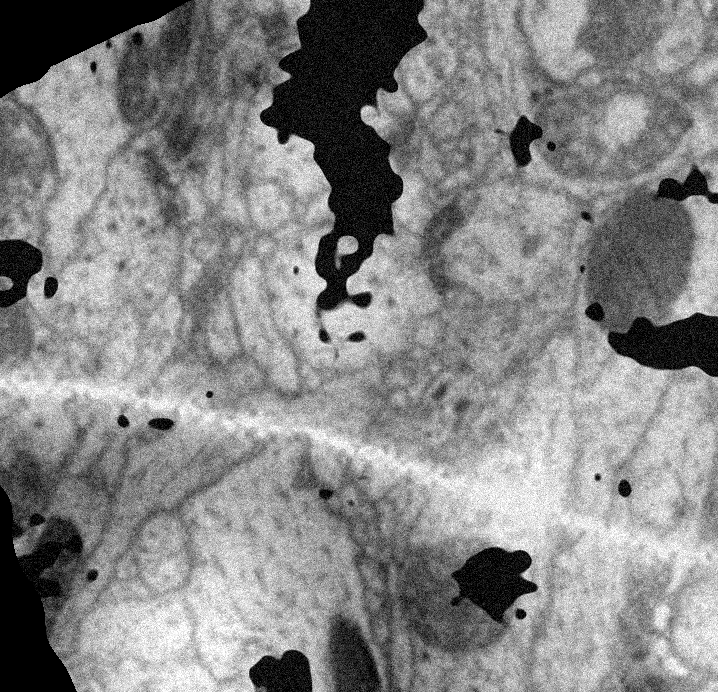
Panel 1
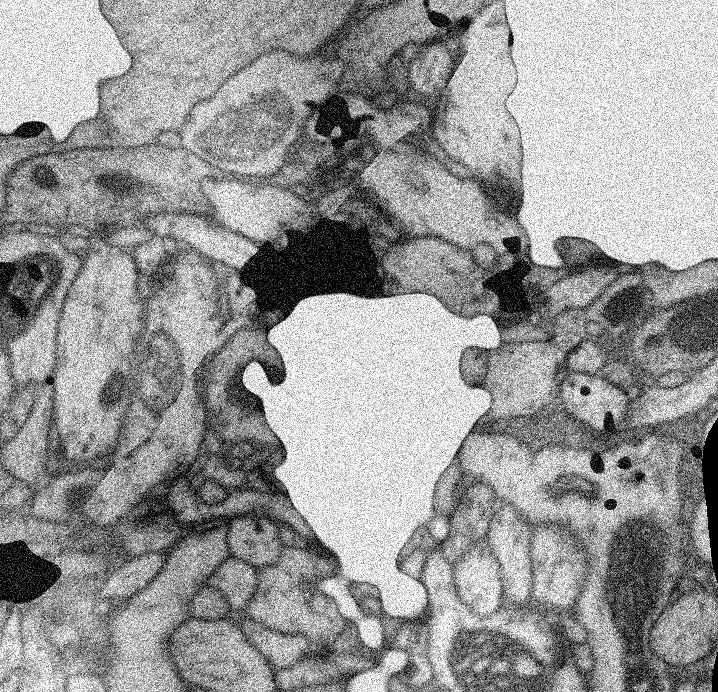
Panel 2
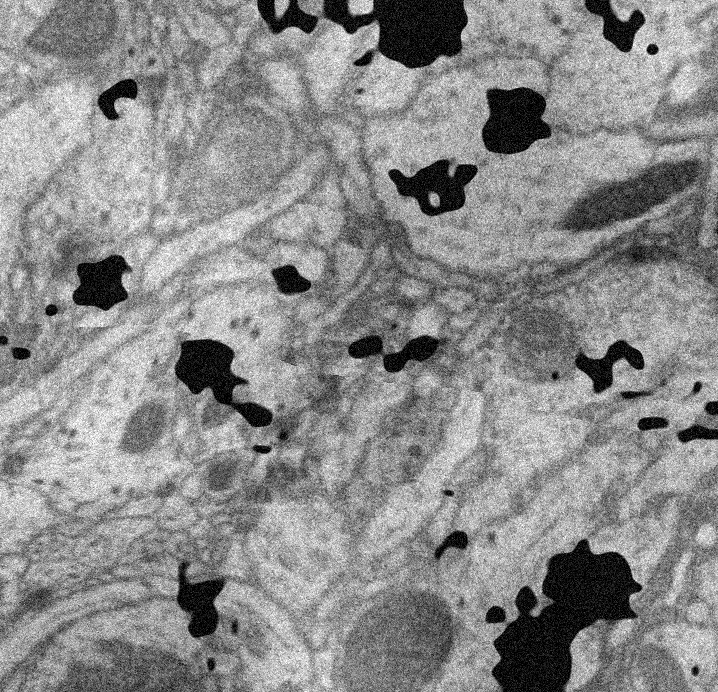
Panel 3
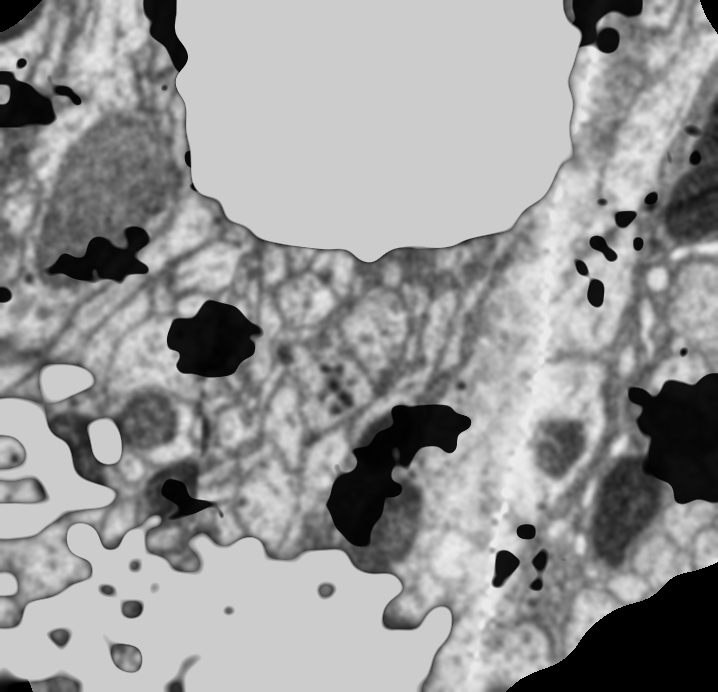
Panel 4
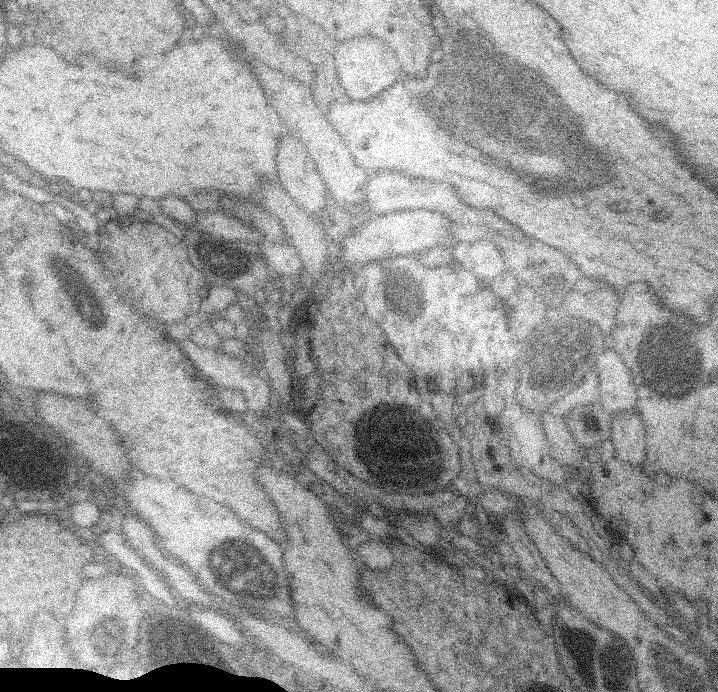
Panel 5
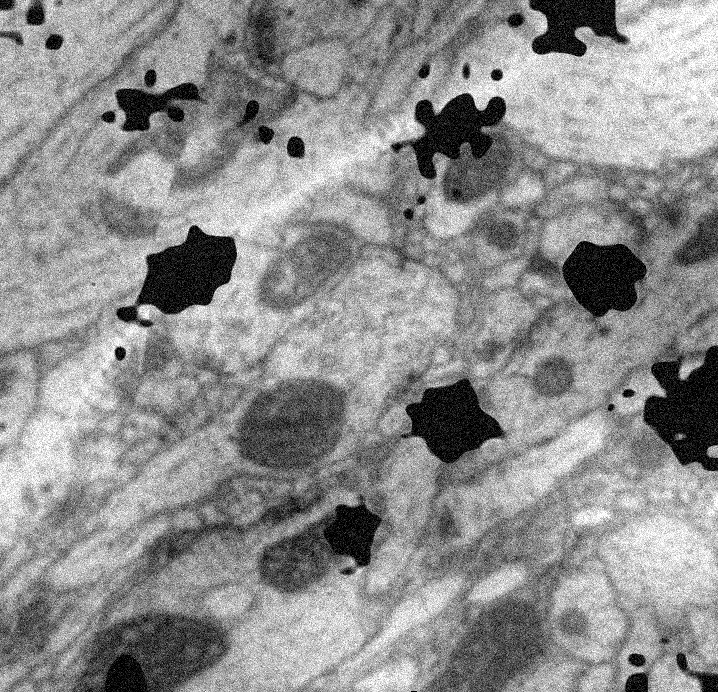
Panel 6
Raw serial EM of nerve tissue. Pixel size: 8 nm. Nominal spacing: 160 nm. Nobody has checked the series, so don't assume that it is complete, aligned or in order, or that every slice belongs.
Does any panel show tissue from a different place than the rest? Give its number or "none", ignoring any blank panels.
2

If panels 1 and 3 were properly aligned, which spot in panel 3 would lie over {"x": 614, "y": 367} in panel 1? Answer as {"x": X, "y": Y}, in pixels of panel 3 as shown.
{"x": 467, "y": 585}

